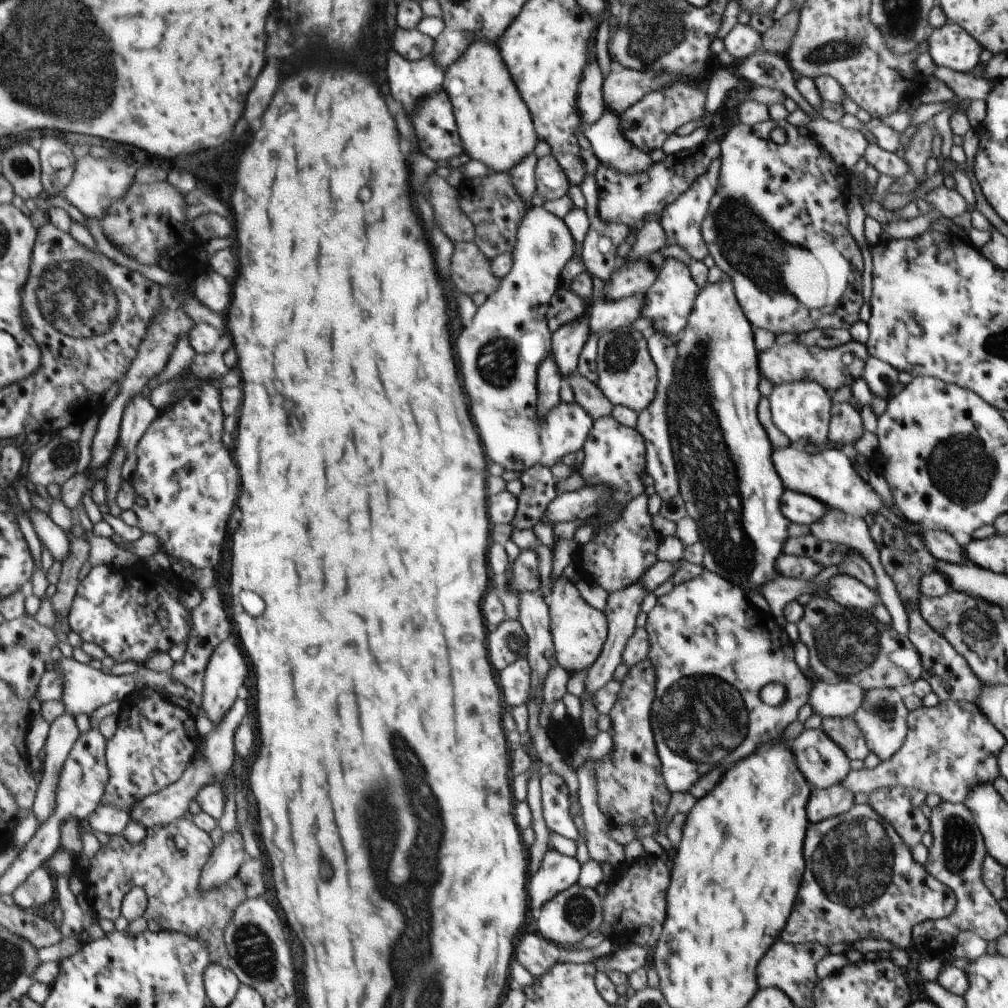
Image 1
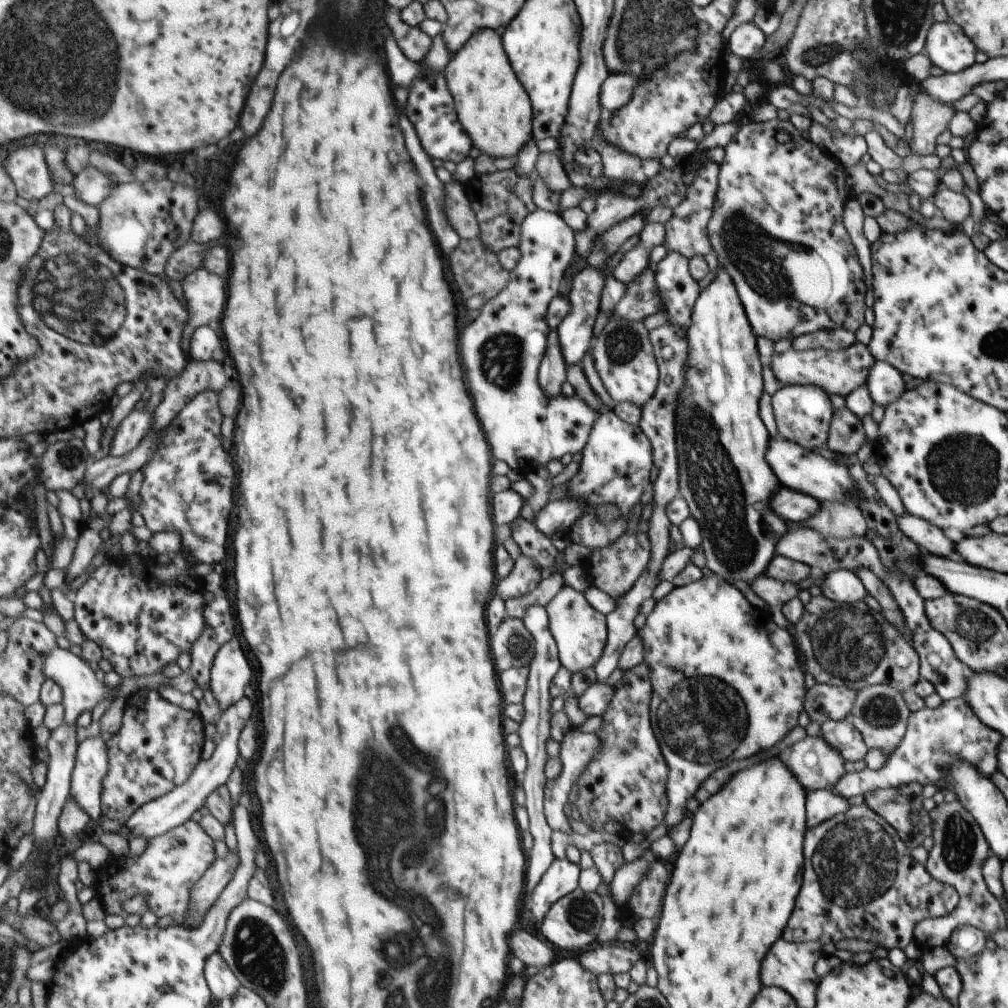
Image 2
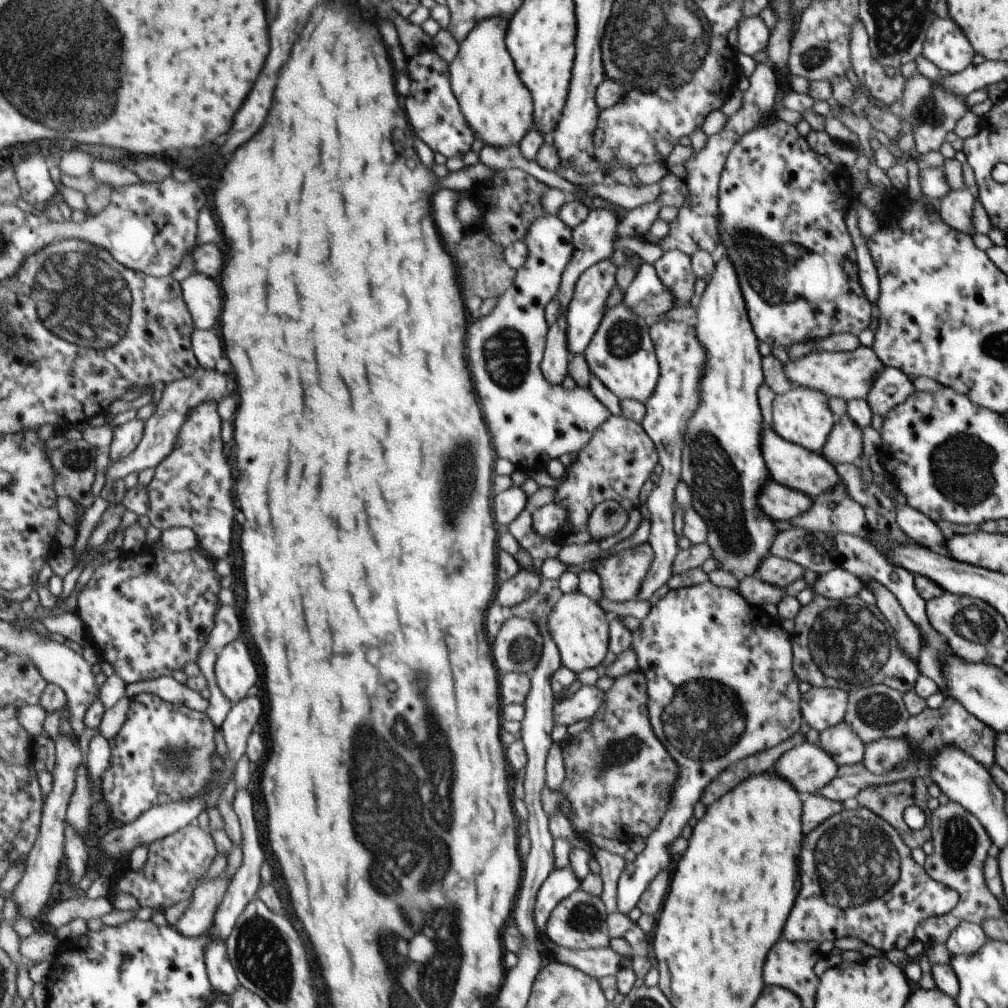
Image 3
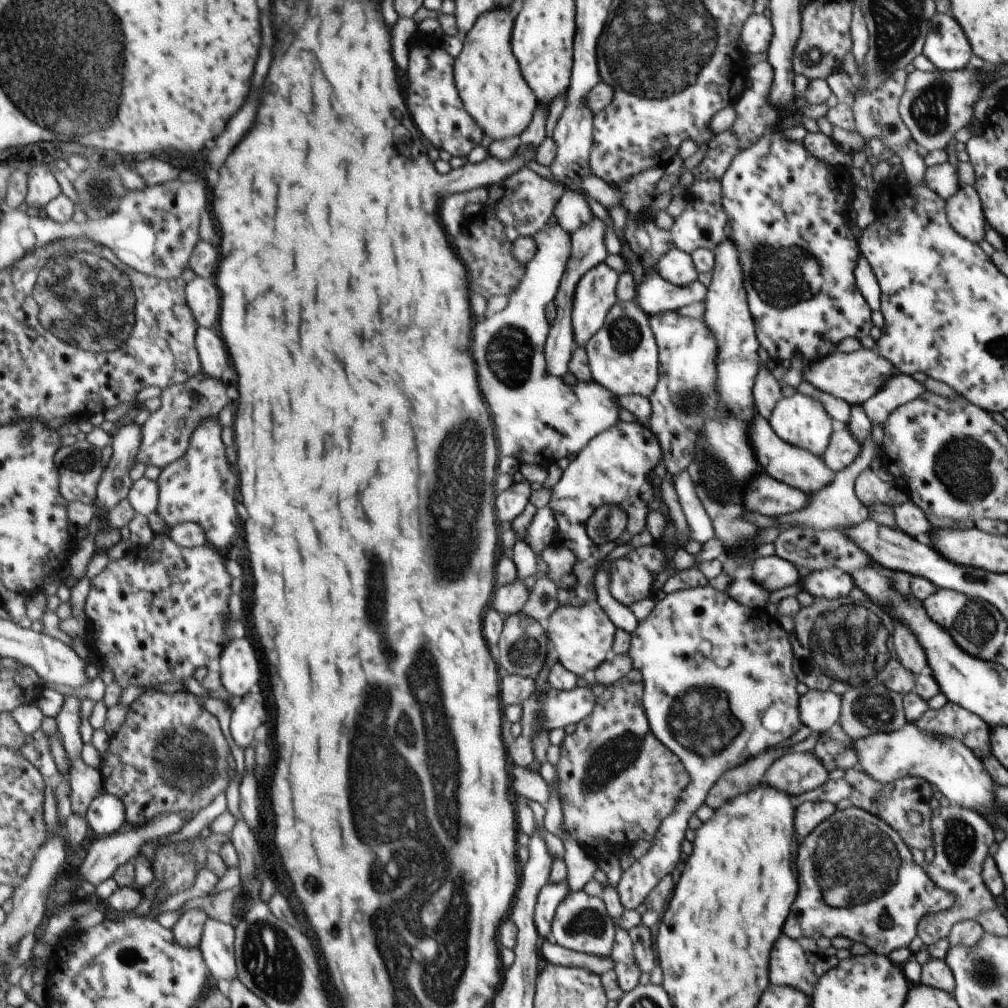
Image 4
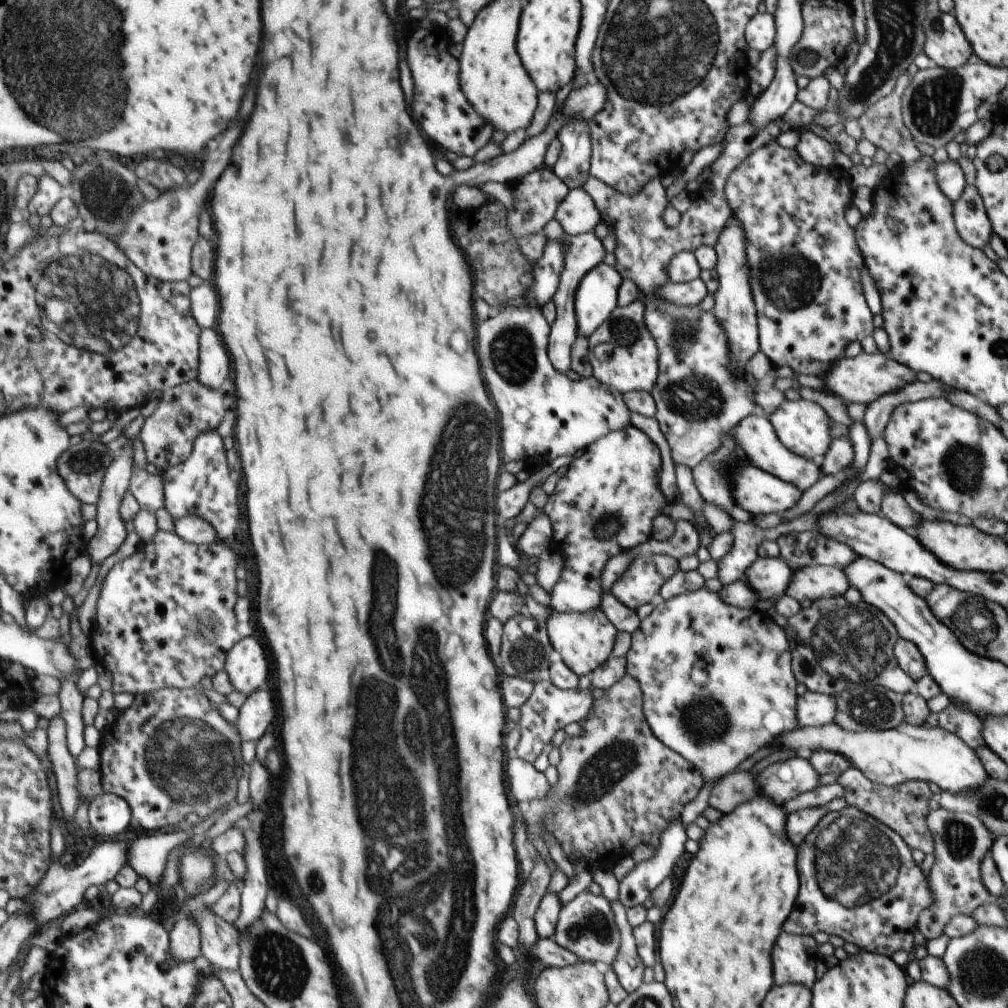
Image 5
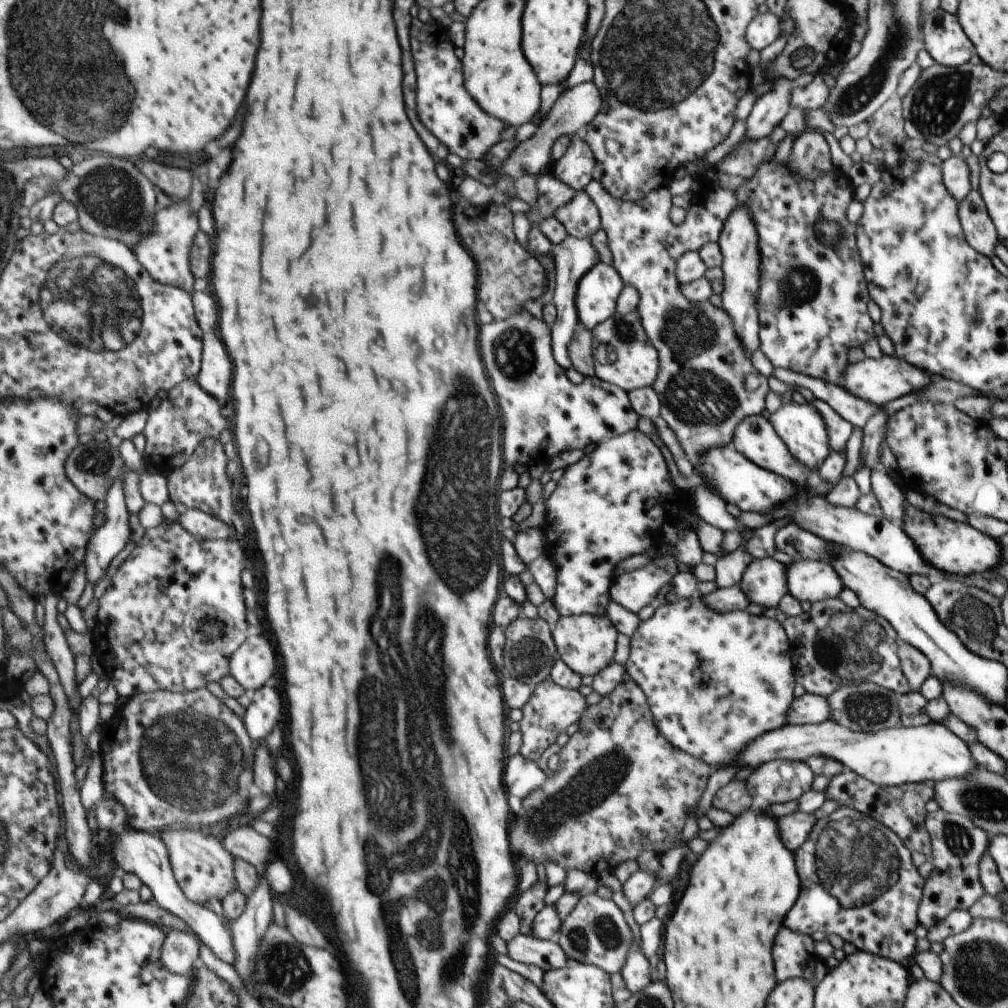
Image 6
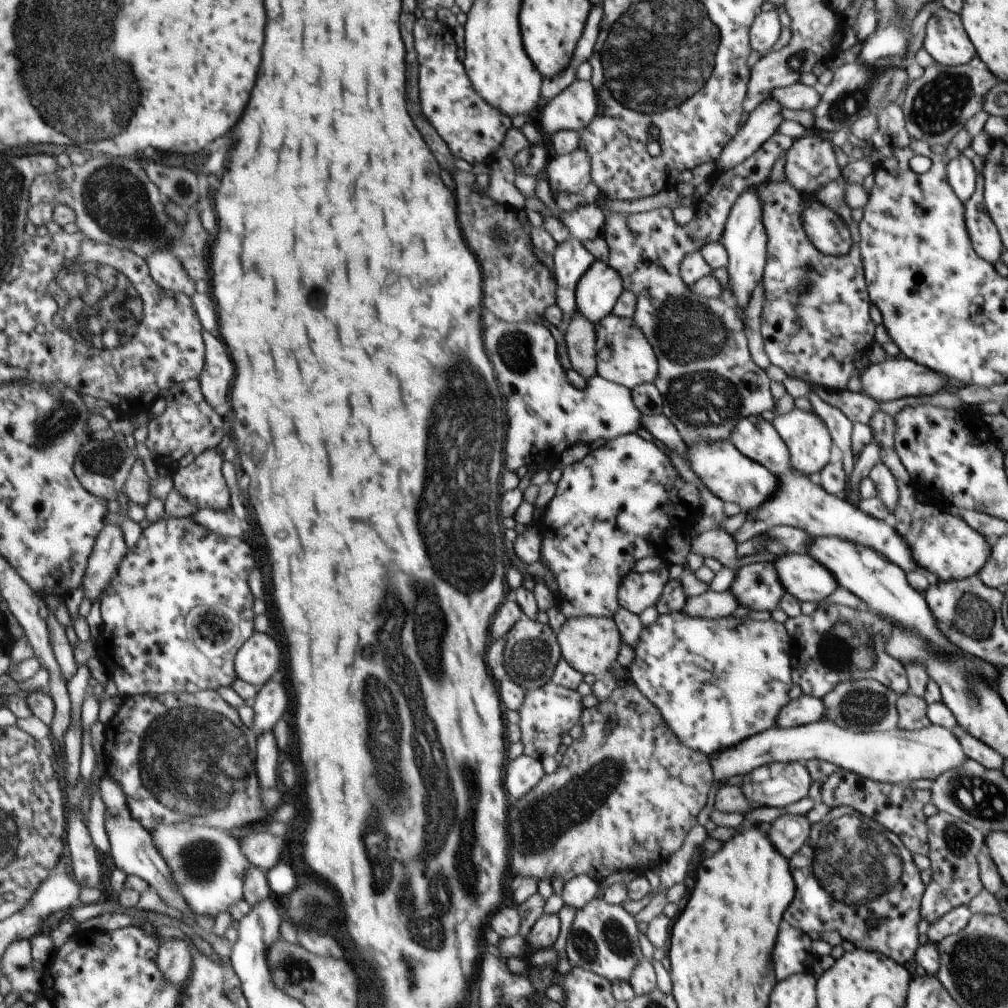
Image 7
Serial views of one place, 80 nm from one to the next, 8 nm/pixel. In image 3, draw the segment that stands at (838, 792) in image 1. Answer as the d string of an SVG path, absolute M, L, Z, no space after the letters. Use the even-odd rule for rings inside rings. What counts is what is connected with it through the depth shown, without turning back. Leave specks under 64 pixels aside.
M802 793L802 798L805 816L801 816L801 832L805 834L843 809L841 803L827 800L815 793L808 795Z

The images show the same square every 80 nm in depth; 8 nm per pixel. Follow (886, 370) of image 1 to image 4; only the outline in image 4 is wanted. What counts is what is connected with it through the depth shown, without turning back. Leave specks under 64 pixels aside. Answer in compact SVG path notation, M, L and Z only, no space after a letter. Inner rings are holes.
M894 374L889 382L860 406L868 416L871 426L883 424L888 414L907 401L917 398L926 388L909 375Z

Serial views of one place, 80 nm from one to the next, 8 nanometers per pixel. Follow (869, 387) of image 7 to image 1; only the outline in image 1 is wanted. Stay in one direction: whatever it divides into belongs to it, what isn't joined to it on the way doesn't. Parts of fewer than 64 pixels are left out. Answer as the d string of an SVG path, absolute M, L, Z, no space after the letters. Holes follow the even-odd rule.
M853 339L832 349L822 349L818 346L806 347L797 342L790 342L784 346L773 343L768 349L762 351L760 369L763 376L774 385L813 381L834 392L842 387L850 387L854 381L862 378L867 358L868 352L865 345Z

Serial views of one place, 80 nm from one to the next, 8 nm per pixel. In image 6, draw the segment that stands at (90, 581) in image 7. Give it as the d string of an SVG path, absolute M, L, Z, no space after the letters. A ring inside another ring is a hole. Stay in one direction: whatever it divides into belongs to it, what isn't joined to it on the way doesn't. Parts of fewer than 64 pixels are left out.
M125 473L121 477L118 474L115 476L115 484L109 489L105 502L105 522L96 530L88 546L84 564L88 580L93 584L105 578L109 564L125 550L131 536L130 510L124 489L125 477Z

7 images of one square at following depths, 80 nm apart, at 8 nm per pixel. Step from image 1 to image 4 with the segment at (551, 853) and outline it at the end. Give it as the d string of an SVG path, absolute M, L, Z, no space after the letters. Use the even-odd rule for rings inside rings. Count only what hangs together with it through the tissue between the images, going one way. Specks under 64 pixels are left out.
M566 881L563 883L548 882L546 885L543 885L538 892L535 922L537 923L537 934L544 939L549 938L556 908L563 902L564 896L567 894L569 894L569 892Z

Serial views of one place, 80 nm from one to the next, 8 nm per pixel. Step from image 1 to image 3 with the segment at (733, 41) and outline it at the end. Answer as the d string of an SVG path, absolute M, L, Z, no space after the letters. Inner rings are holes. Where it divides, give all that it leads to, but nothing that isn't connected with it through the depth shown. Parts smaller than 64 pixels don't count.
M758 15L745 17L740 27L737 28L737 48L739 52L750 57L766 48L770 30L761 21Z

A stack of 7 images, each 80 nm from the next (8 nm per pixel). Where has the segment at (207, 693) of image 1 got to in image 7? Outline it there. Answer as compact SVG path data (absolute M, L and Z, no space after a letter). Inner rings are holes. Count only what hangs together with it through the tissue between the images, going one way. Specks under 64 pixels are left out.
M256 632L236 656L238 678L250 682L260 690L279 670L281 660L283 650L275 642L275 638L269 634Z

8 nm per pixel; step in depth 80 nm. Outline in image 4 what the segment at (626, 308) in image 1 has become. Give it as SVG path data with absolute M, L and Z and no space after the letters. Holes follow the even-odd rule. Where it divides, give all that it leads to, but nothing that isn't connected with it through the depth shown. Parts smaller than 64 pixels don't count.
M653 271L643 274L639 286L635 288L634 300L647 315L676 311L681 306L699 302L706 296L706 287L697 280L680 287L663 280Z

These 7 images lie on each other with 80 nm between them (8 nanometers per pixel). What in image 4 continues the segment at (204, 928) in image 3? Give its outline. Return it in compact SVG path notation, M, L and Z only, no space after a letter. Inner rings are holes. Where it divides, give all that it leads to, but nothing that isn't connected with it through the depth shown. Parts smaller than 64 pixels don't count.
M189 909L183 913L175 925L171 928L177 942L189 949L194 949L202 943L204 926L210 919L208 912L200 909Z

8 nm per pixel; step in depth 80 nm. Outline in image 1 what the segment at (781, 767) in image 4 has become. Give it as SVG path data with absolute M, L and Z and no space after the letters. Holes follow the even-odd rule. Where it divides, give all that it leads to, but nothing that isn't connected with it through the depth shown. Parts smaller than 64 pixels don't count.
M803 729L793 740L785 740L785 744L811 788L839 785L847 775L847 754L821 729Z

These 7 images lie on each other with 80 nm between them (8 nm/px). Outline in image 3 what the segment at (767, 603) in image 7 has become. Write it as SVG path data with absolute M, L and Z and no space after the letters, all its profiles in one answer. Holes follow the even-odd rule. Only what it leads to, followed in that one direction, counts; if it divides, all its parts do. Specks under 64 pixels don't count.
M768 554L758 565L755 574L767 584L784 589L789 583L808 578L806 570L793 561Z

